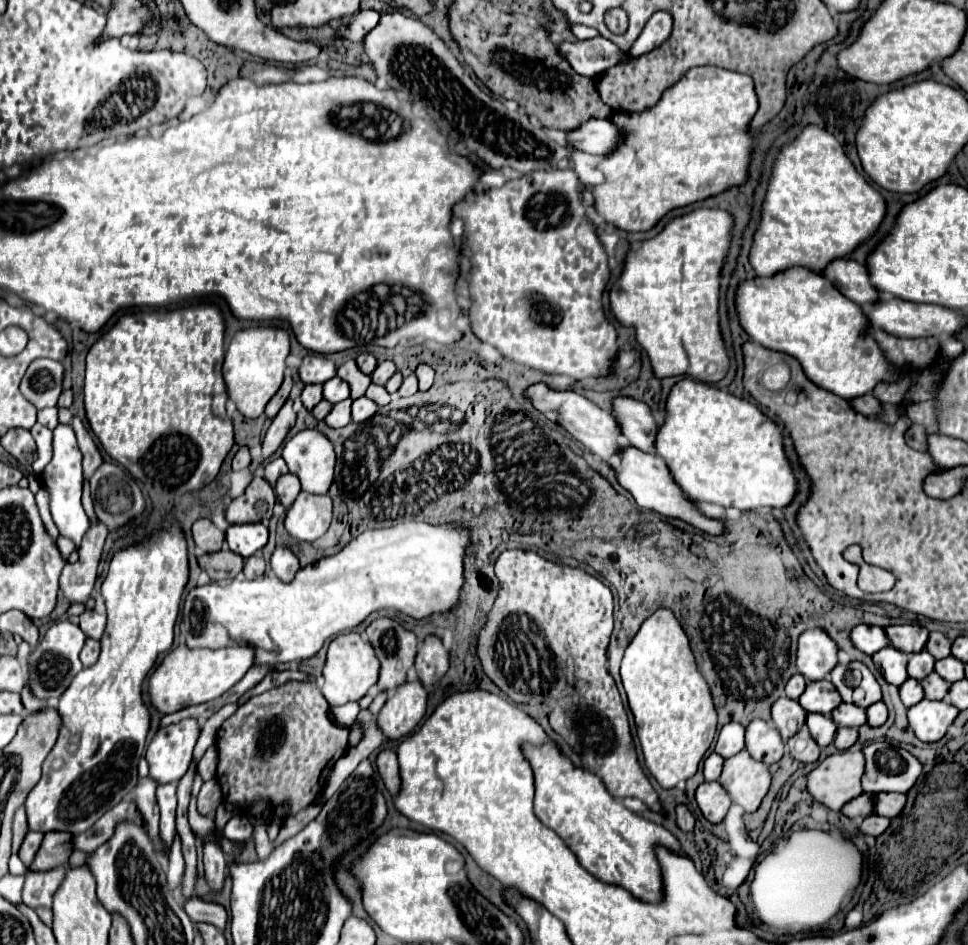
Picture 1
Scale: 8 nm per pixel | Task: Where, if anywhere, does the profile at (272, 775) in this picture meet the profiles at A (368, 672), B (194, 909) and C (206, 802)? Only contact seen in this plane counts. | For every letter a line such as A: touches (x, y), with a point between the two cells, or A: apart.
A: touches (323, 695)
B: apart
C: touches (220, 788)

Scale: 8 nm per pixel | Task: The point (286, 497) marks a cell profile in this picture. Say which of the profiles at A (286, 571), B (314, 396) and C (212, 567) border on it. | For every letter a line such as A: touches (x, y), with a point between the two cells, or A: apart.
A: apart
B: apart
C: apart

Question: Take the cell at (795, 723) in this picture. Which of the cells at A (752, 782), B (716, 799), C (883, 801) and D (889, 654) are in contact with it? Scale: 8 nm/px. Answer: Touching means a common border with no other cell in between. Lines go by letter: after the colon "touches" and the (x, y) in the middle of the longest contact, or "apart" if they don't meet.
A: apart
B: apart
C: apart
D: apart

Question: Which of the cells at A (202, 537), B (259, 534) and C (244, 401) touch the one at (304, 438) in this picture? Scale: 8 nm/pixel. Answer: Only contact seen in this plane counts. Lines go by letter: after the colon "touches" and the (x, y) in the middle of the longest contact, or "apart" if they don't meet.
A: apart
B: apart
C: apart

